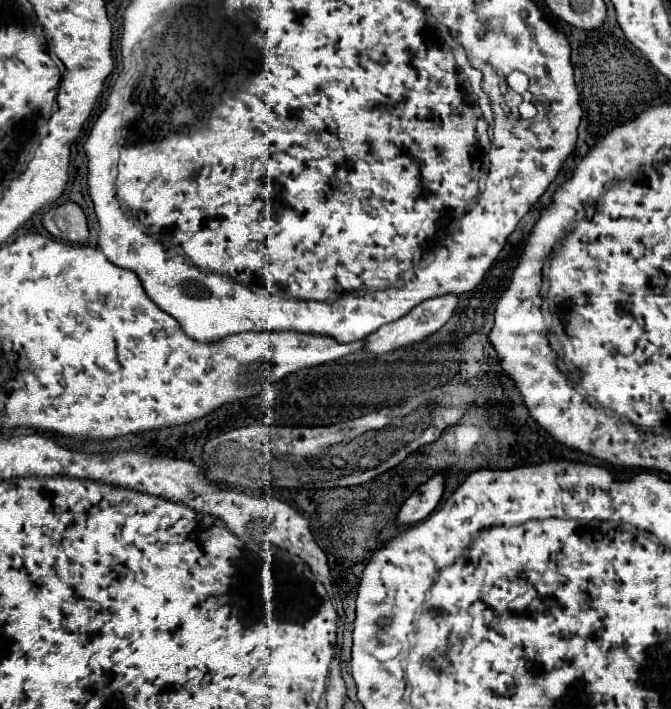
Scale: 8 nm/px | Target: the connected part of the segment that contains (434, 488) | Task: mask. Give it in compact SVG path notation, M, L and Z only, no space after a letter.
M435 473L429 481L425 481L401 507L399 511L399 521L401 523L419 523L425 517L429 517L429 513L437 507L441 495L445 489L445 473Z

